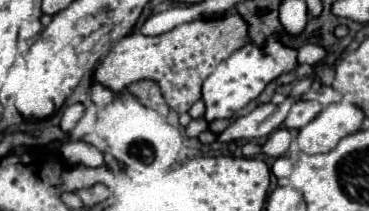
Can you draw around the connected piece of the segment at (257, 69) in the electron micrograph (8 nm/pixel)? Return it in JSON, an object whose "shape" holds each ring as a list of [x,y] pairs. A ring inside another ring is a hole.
{"shape":[[[270,36],[264,44],[264,48],[256,48],[256,44],[248,42],[244,48],[240,48],[238,52],[234,52],[230,58],[226,58],[214,74],[210,74],[204,82],[202,88],[202,100],[206,104],[206,114],[204,118],[208,122],[216,120],[216,118],[230,118],[234,116],[238,110],[242,110],[250,100],[258,98],[260,92],[266,88],[266,84],[270,84],[274,78],[282,76],[284,72],[290,72],[298,66],[296,60],[296,50],[288,48],[284,44],[280,44],[278,36]]]}

